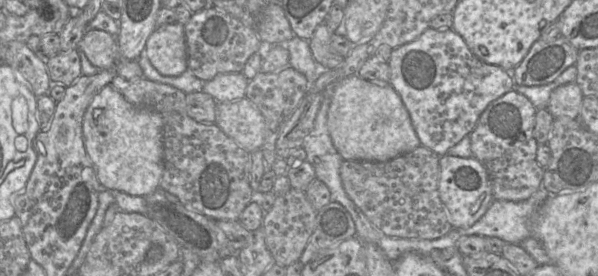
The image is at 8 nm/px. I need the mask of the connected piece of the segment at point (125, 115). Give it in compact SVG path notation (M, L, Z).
M107 85L85 111L82 135L103 189L132 196L146 196L158 189L163 173L163 120L159 113L132 105Z

